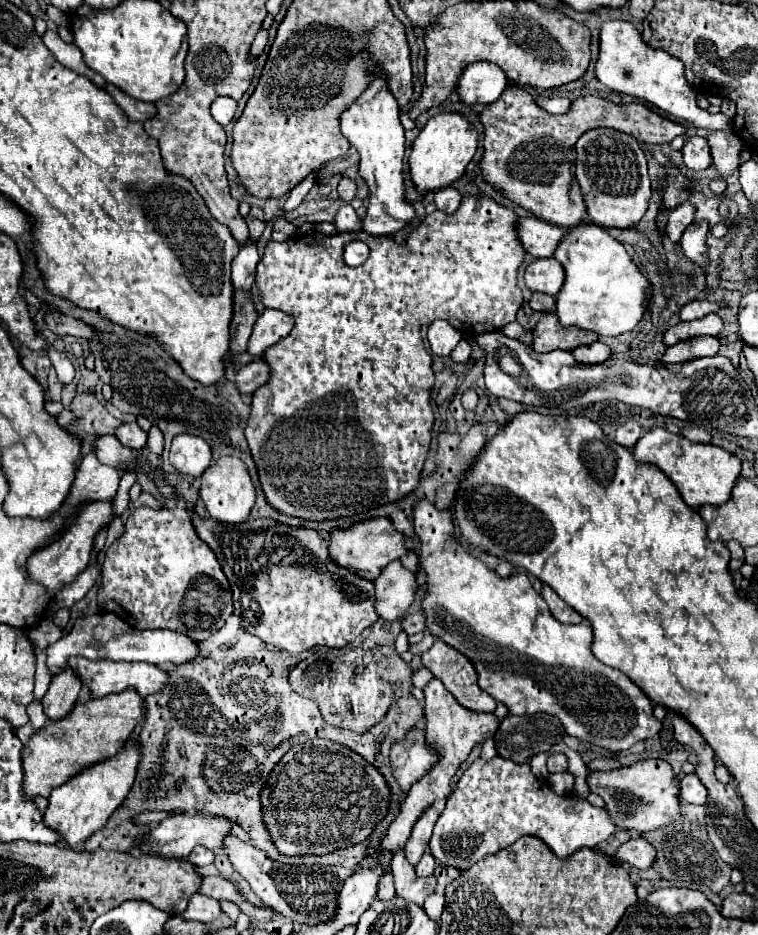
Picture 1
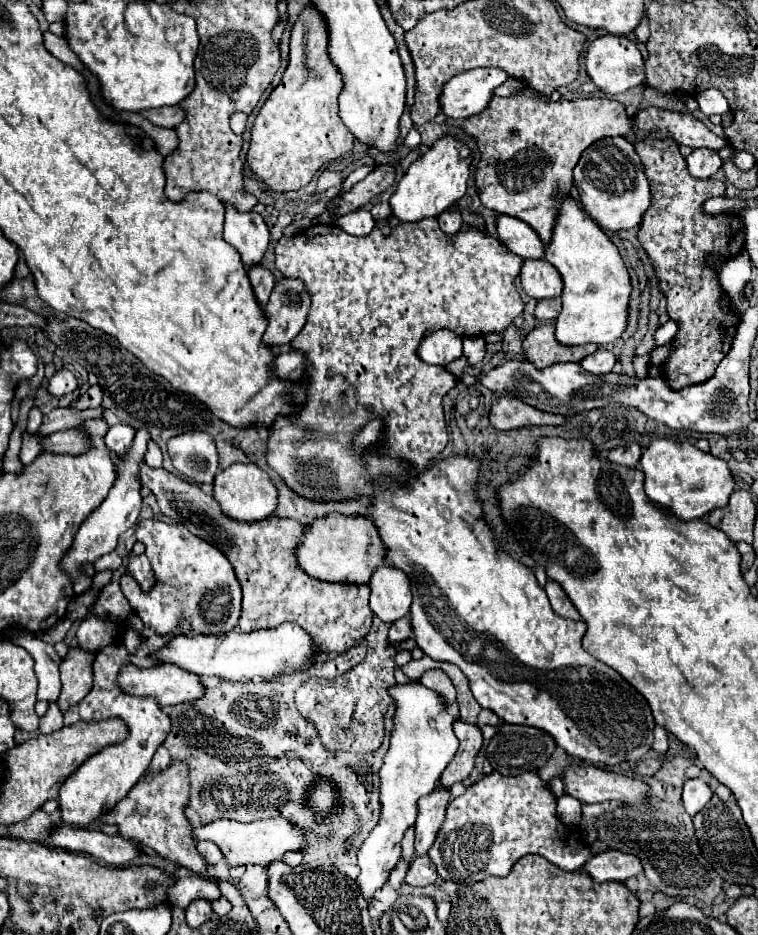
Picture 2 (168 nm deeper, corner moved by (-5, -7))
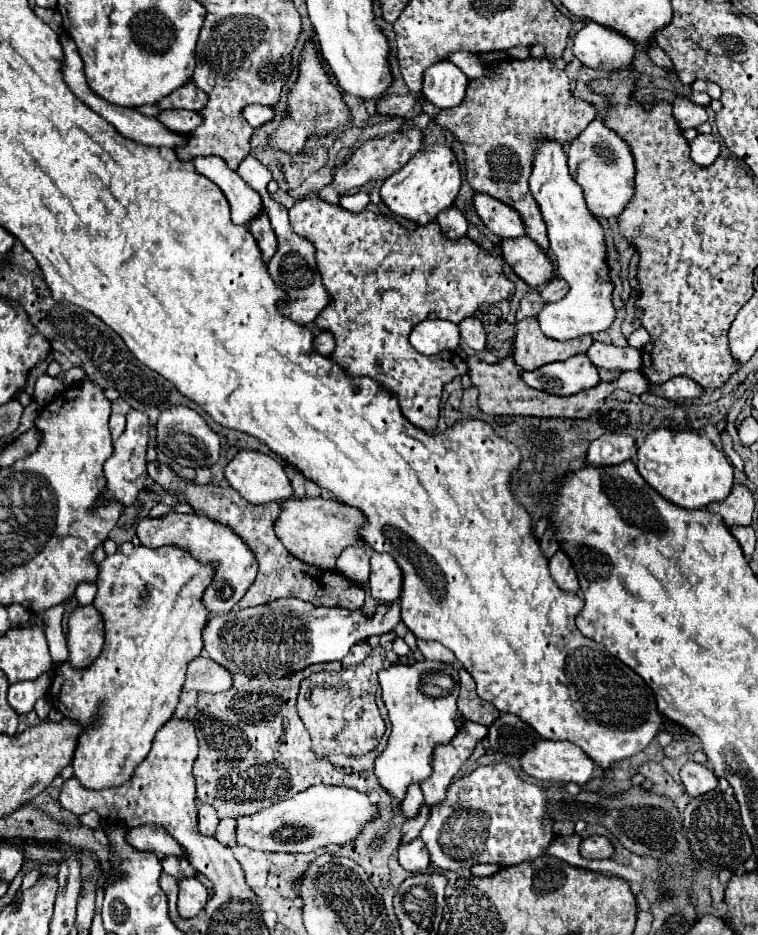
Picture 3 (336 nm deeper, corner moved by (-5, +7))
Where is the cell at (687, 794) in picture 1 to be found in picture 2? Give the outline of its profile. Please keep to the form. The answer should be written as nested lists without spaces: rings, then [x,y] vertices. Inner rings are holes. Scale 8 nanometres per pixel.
[[[701,778],[687,780],[683,786],[683,806],[691,816],[695,816],[711,800],[711,796],[713,796],[713,790]]]

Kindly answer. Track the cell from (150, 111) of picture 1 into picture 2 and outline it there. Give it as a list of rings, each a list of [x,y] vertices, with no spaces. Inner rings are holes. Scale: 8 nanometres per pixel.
[[[161,106],[155,110],[145,110],[141,112],[141,116],[145,116],[155,126],[165,128],[175,128],[177,124],[181,124],[181,120],[185,120],[185,112],[181,112],[181,106]]]

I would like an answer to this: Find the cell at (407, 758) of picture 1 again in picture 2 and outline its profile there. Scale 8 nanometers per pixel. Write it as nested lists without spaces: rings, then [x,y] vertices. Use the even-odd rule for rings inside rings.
[[[395,684],[389,688],[389,696],[395,702],[391,744],[385,754],[385,762],[379,770],[379,804],[381,814],[377,826],[369,832],[361,844],[357,858],[361,874],[357,884],[367,902],[387,882],[389,872],[401,858],[401,838],[417,818],[417,800],[433,792],[439,784],[439,776],[457,752],[459,740],[453,734],[453,722],[459,718],[457,702],[449,704],[441,694],[425,688],[423,684]]]

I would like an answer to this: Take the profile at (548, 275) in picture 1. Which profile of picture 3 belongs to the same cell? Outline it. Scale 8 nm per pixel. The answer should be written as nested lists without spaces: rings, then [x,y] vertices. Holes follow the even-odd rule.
[[[523,236],[517,240],[515,238],[503,240],[501,252],[503,252],[505,262],[531,288],[539,288],[555,276],[555,268],[553,268],[551,258],[529,236]]]

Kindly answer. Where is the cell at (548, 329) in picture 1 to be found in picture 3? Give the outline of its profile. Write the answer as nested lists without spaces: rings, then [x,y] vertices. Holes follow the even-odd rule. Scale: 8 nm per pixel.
[[[525,318],[515,324],[513,358],[523,370],[535,370],[543,364],[567,360],[579,354],[579,340],[553,340],[539,328],[537,318]]]

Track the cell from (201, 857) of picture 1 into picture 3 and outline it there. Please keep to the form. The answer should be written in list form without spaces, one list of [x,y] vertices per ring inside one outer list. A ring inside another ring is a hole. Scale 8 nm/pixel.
[[[201,806],[199,808],[199,830],[201,830],[201,834],[215,838],[217,824],[219,824],[219,818],[217,818],[215,810],[211,806]]]

